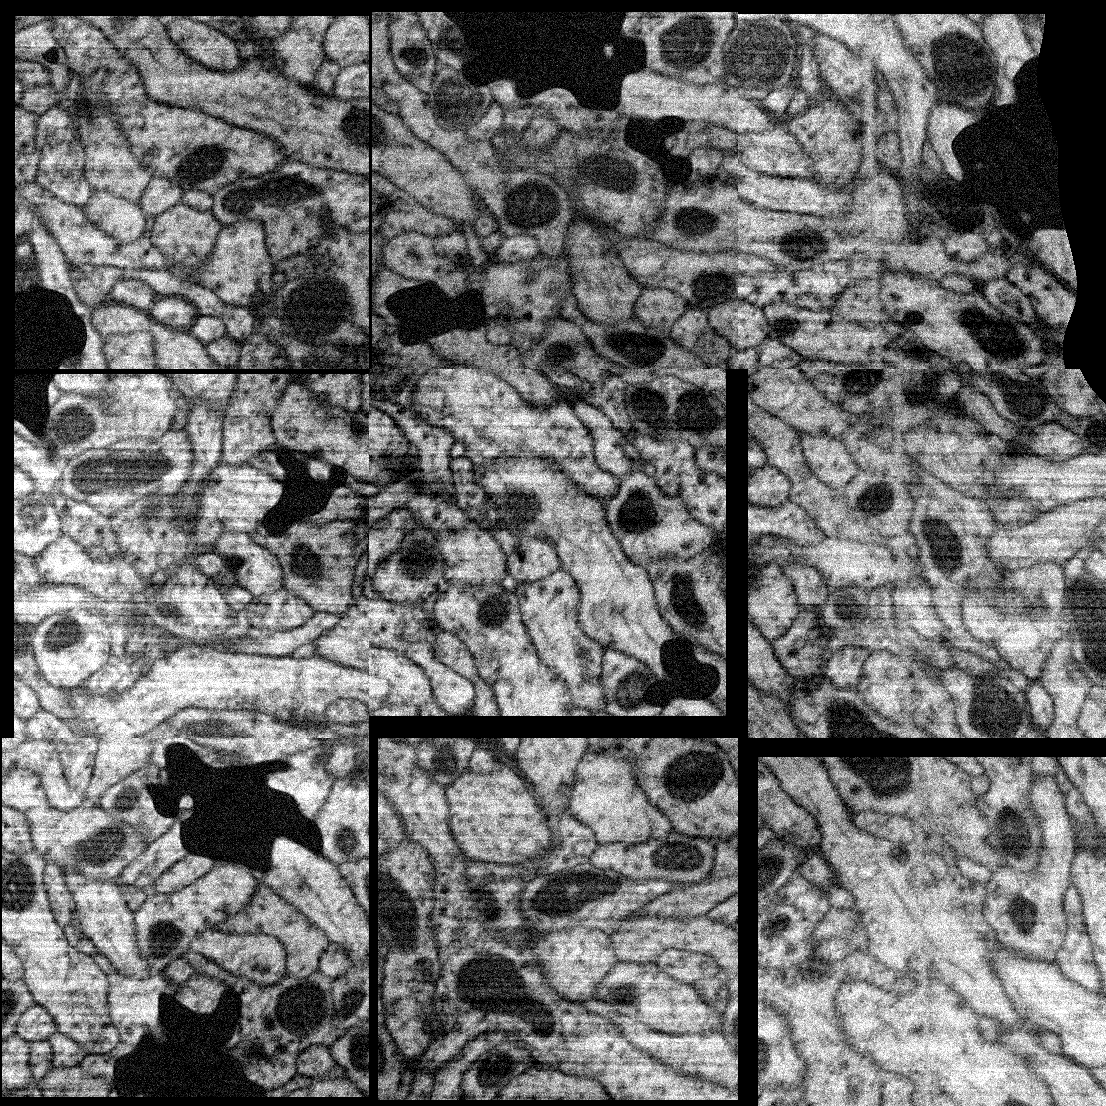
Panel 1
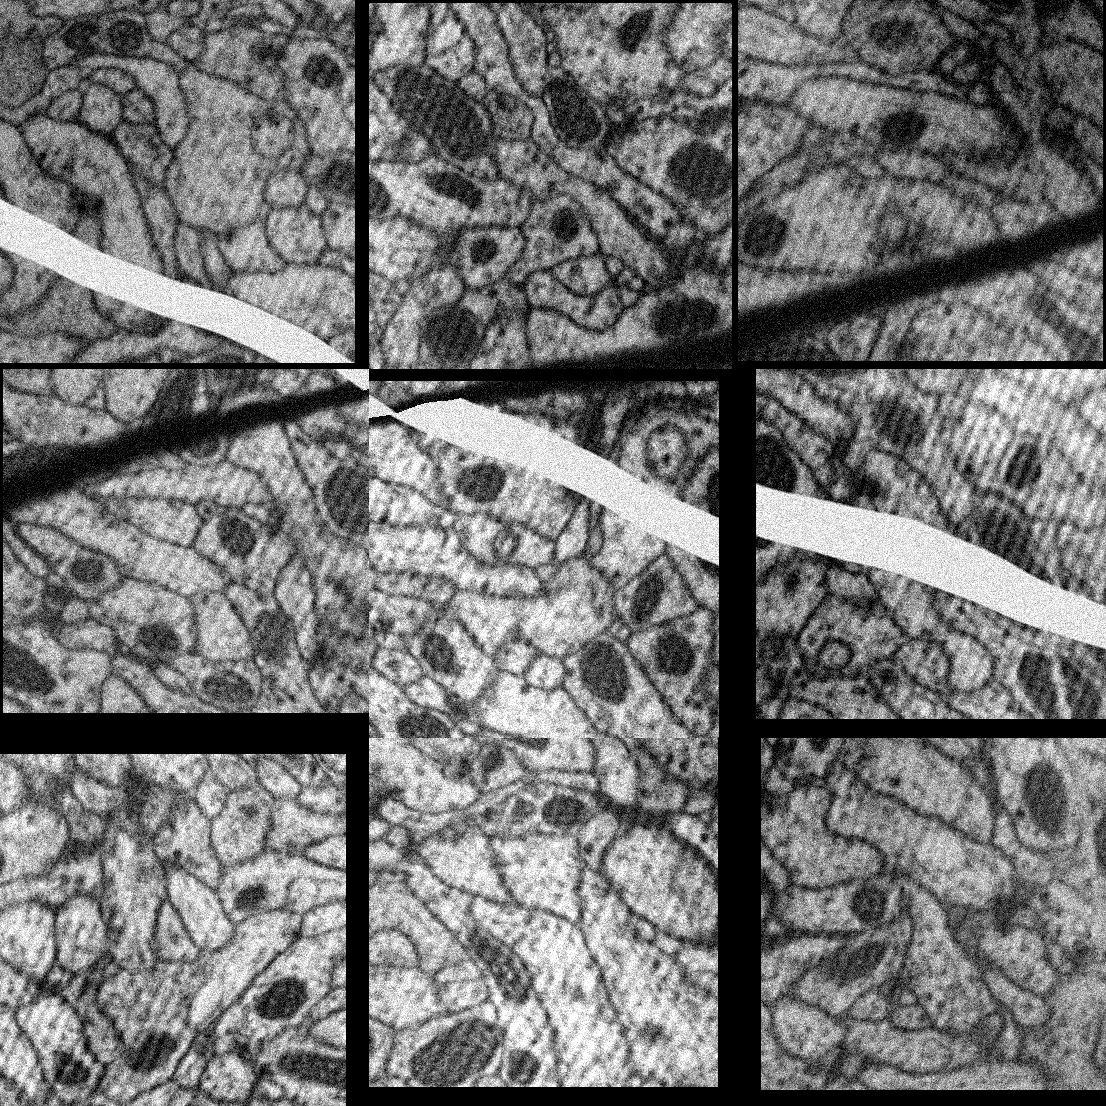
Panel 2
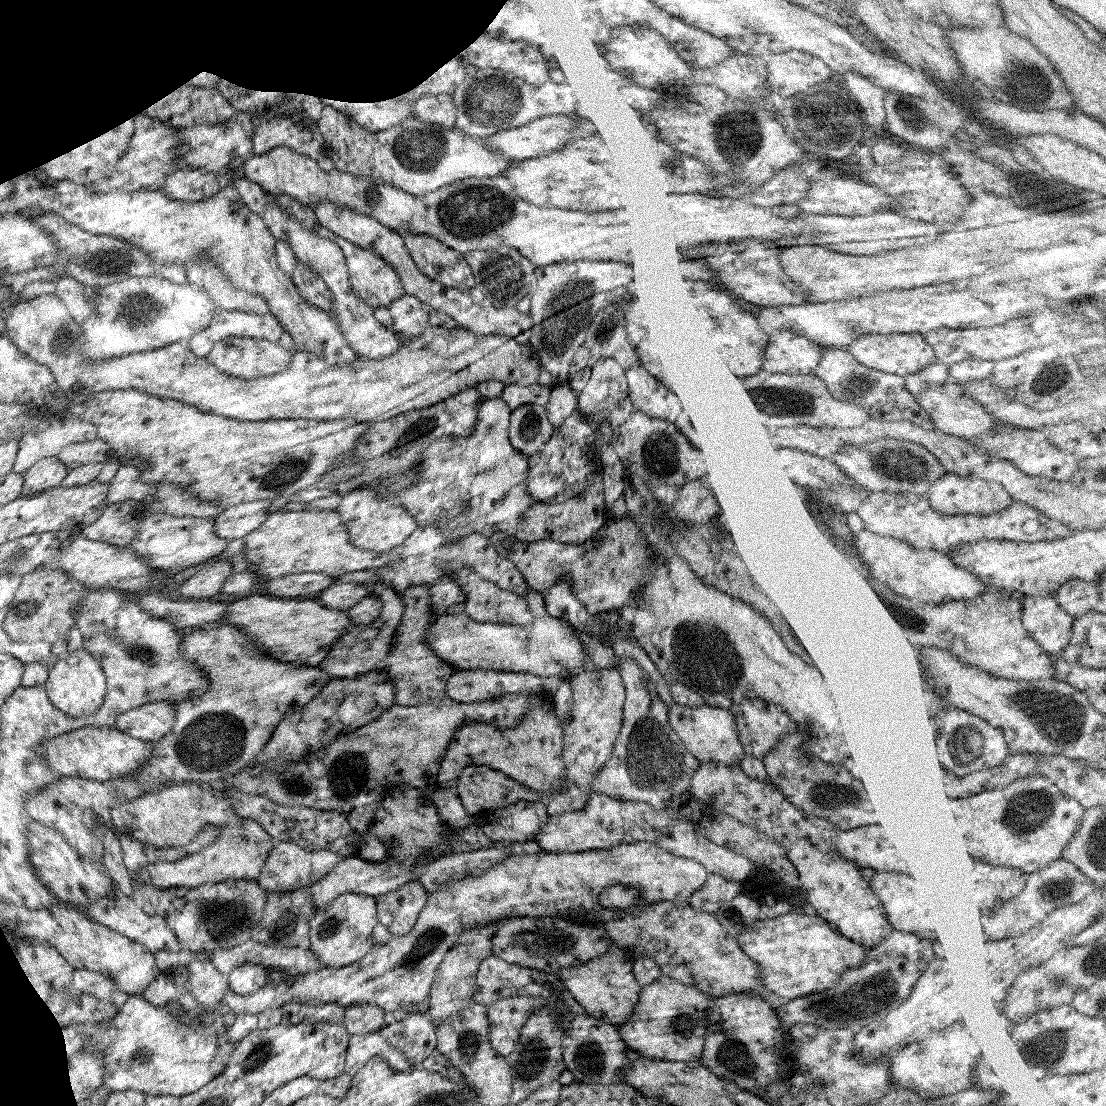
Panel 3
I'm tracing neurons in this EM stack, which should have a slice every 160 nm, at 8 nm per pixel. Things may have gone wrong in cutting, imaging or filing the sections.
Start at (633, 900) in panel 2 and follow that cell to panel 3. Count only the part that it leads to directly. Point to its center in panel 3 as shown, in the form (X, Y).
(798, 955)

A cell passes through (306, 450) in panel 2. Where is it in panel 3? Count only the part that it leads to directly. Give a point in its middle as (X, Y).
(484, 789)

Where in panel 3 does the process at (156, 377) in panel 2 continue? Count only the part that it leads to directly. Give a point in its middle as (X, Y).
(76, 685)

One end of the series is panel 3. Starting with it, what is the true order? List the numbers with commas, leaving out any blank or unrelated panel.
3, 1, 2

